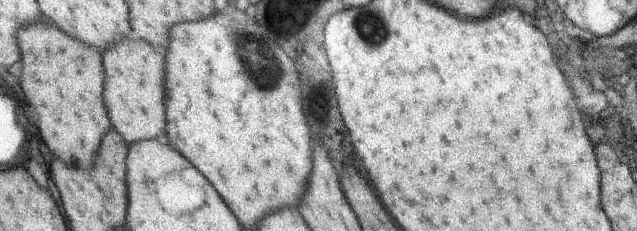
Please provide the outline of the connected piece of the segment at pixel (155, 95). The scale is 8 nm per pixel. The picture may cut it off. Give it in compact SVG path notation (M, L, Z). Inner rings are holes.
M127 39L119 47L105 51L107 75L111 75L111 87L107 87L107 107L111 107L111 123L128 144L163 137L167 134L167 91L165 89L165 59L149 43L141 39Z

